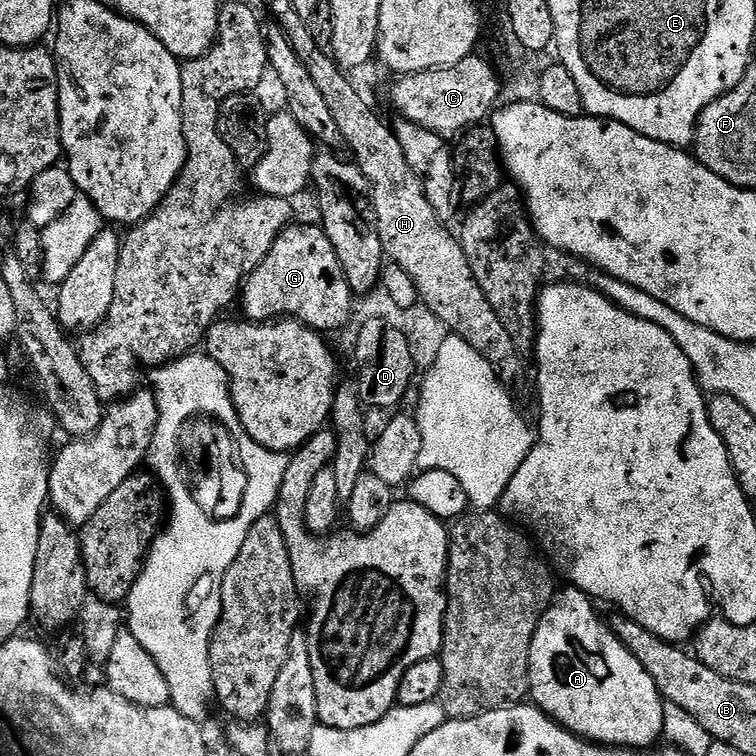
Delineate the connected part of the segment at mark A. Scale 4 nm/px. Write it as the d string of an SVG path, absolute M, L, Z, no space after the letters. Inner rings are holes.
M575 586L553 600L530 646L531 703L590 742L647 750L665 735L666 701L648 668L595 607L592 597Z

